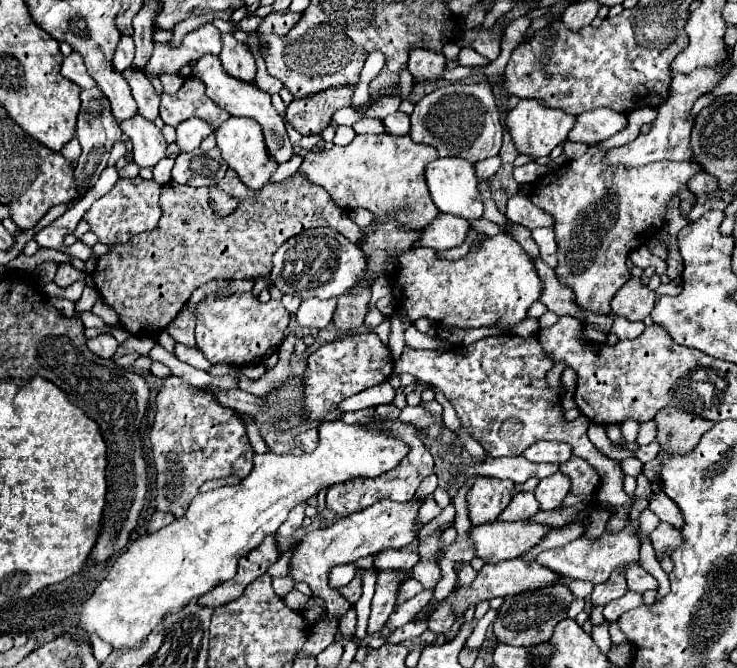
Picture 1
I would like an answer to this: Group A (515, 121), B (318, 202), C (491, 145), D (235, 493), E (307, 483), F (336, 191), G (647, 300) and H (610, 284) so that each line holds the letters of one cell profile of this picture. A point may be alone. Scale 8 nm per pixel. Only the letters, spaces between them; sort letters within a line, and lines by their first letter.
A
B
C
D E
F
G
H

